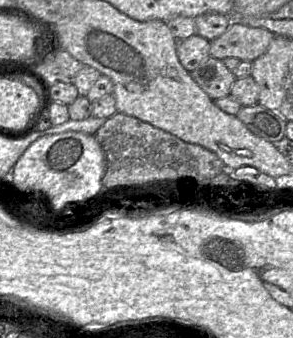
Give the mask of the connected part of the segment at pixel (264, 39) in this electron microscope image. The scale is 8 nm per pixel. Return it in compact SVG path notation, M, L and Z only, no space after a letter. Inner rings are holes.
M231 22L221 36L210 41L210 56L220 60L235 57L253 62L267 50L274 36L264 27Z

